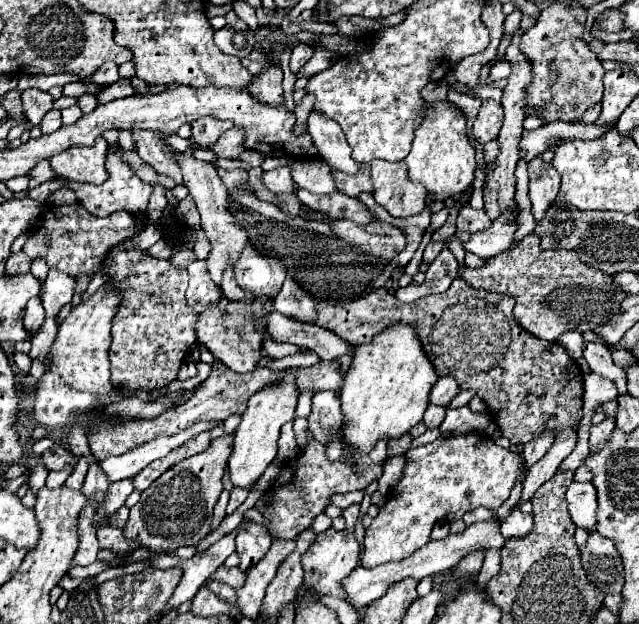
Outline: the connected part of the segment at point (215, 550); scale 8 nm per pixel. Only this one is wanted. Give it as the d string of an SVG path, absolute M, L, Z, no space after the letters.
M238 530L228 532L224 538L220 538L216 544L212 544L206 552L196 554L190 560L182 560L176 556L158 556L154 560L150 560L150 564L154 568L172 568L172 566L180 566L184 570L184 576L178 584L178 592L174 592L172 600L168 602L168 608L178 608L182 602L190 600L192 596L196 596L196 590L200 586L204 586L204 582L208 580L208 576L218 570L218 566L224 564L224 560L236 552L236 536Z

